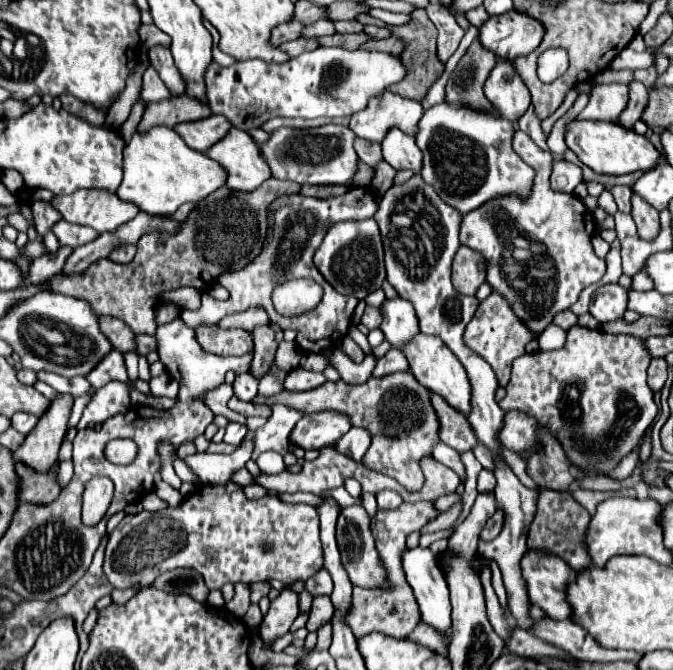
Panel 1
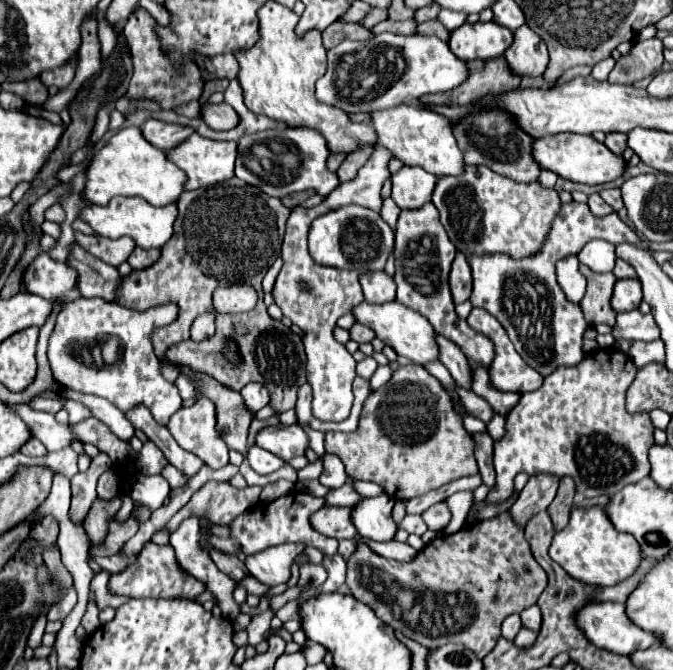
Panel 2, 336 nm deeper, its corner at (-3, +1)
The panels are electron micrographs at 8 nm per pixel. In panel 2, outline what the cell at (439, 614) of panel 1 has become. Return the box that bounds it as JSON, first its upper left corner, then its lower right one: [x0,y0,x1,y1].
[353,494,397,542]

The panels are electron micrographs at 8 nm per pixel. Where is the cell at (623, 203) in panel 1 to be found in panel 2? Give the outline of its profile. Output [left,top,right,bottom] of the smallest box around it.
[599,188,623,212]

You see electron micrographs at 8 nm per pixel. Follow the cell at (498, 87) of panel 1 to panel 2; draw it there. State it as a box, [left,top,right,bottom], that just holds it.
[505,24,549,78]

